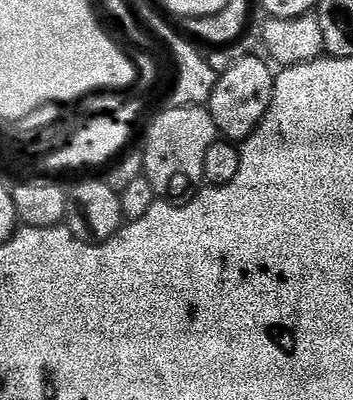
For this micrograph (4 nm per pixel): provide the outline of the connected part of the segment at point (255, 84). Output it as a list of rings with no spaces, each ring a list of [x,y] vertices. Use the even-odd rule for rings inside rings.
[[[265,57],[262,58],[236,59],[226,71],[223,69],[219,73],[218,83],[212,89],[208,103],[212,120],[219,135],[235,144],[245,142],[246,137],[260,124],[260,120],[264,120],[268,104],[272,104],[276,74],[273,69],[270,71],[271,63]]]

